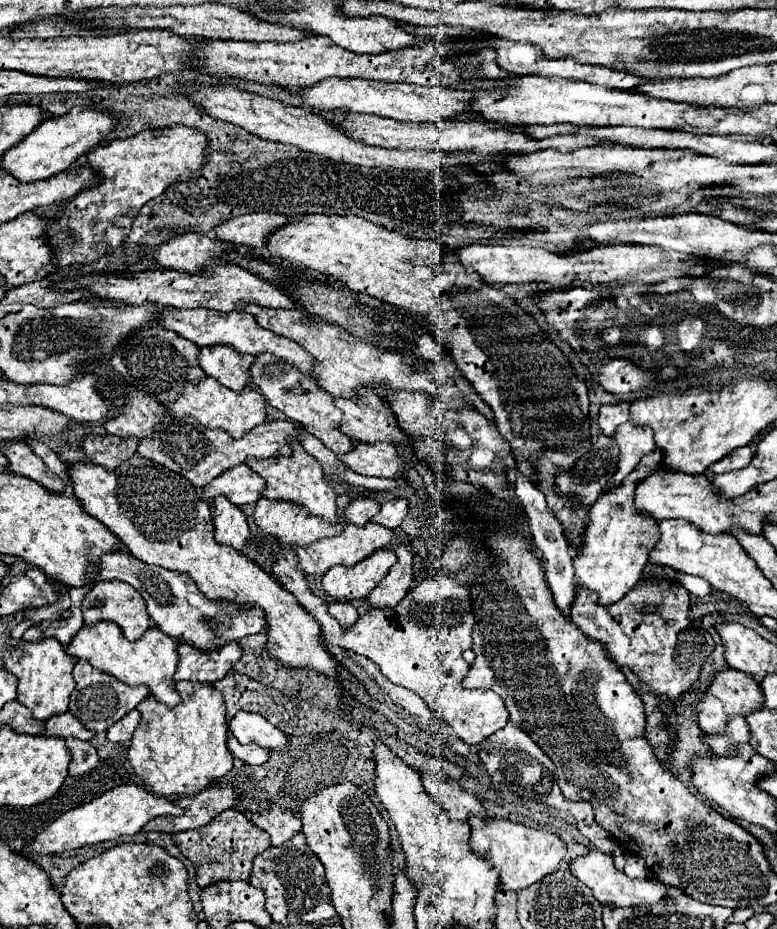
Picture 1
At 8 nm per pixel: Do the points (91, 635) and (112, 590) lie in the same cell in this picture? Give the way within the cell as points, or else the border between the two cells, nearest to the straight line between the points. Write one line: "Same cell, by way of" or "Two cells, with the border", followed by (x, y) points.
Two cells, with the border (85, 625), (93, 626), (103, 621), (113, 622), (121, 628), (124, 636), (132, 642), (140, 640), (151, 628)

